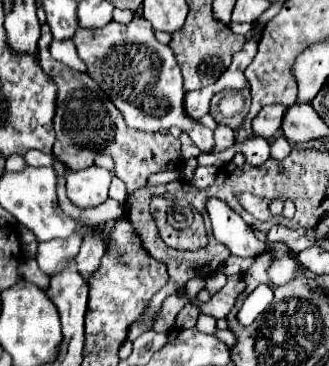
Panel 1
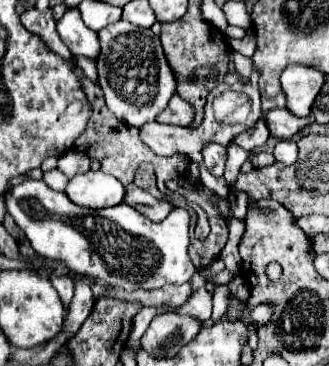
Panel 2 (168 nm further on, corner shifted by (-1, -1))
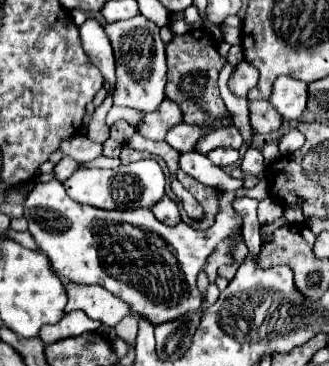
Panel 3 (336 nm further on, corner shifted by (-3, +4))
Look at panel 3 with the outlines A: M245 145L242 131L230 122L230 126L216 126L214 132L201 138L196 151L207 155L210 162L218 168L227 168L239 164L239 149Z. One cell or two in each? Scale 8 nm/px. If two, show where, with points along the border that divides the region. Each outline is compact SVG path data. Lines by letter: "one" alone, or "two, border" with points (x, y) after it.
A: two, border (238, 150), (233, 147), (219, 146), (214, 147), (206, 154)

